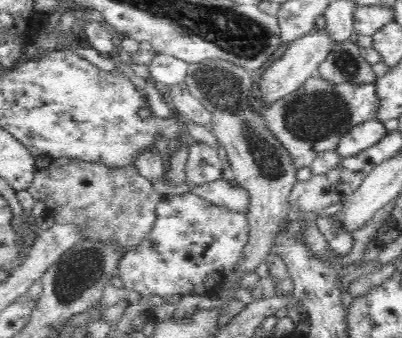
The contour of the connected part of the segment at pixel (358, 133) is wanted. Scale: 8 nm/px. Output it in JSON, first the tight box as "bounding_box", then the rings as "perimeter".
{"bounding_box":[333,119,386,160],"perimeter":[[[374,119],[360,122],[340,136],[333,151],[340,160],[354,157],[372,145],[376,145],[386,132],[383,124]]]}

